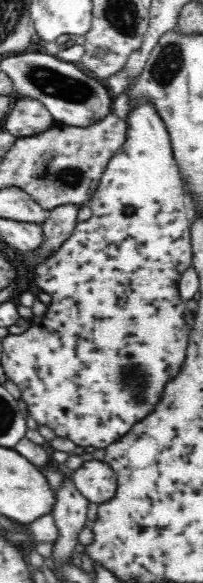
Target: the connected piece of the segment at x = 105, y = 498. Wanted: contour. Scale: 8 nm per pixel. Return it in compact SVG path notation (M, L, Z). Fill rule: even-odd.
M86 461L73 471L73 483L80 494L94 504L106 504L116 496L117 474L104 461Z

